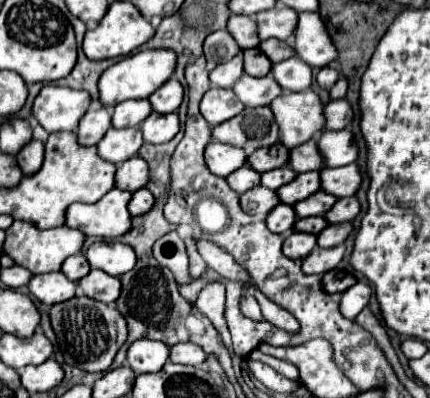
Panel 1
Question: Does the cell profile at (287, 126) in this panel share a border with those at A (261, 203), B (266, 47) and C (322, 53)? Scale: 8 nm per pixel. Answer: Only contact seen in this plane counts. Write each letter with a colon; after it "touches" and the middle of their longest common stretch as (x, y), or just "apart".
A: apart
B: apart
C: apart

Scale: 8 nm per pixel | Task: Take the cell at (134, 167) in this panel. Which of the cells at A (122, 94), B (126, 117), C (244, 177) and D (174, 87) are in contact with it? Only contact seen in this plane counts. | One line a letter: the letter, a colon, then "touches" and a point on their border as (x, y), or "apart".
A: apart
B: apart
C: apart
D: apart

